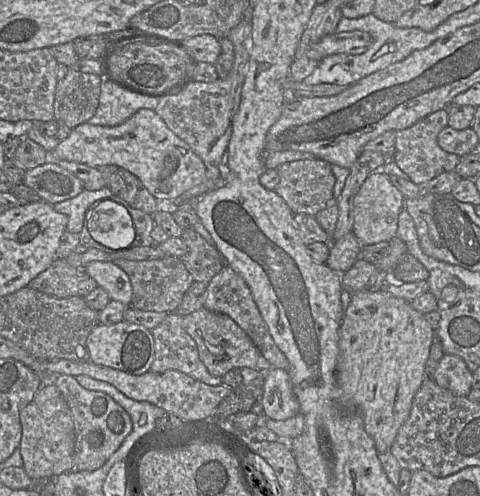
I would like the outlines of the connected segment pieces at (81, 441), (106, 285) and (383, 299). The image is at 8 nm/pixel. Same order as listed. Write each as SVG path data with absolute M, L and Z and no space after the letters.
M60 375L54 379L73 417L75 443L72 472L94 471L101 468L131 433L130 415L108 394L83 388L74 376Z
M93 261L84 267L98 286L102 287L111 300L120 301L131 307L132 284L127 273L114 262Z
M380 290L351 294L340 326L336 380L340 409L351 403L363 418L366 433L374 440L378 454L390 452L398 430L407 421L413 399L426 377L426 363L436 331L425 315L413 309L410 302Z

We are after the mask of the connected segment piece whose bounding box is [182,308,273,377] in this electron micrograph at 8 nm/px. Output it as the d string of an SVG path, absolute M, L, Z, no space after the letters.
M203 308L183 316L182 323L183 328L197 344L199 358L211 375L222 377L231 369L243 367L266 373L273 367L251 338L226 314Z

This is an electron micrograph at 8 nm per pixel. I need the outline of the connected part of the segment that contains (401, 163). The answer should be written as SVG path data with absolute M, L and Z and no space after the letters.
M447 109L429 114L409 128L396 131L395 152L392 160L409 177L409 180L422 186L443 172L454 171L460 157L442 150L437 142L440 131L448 126Z

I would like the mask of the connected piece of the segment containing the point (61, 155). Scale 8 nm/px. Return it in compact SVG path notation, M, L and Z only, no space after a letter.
M140 109L125 122L109 127L82 123L73 128L70 135L59 142L50 153L57 160L67 160L99 168L105 165L116 165L134 174L162 204L174 203L189 189L205 181L206 167L202 159L191 149L189 144L178 137L167 126L165 121L151 109Z

